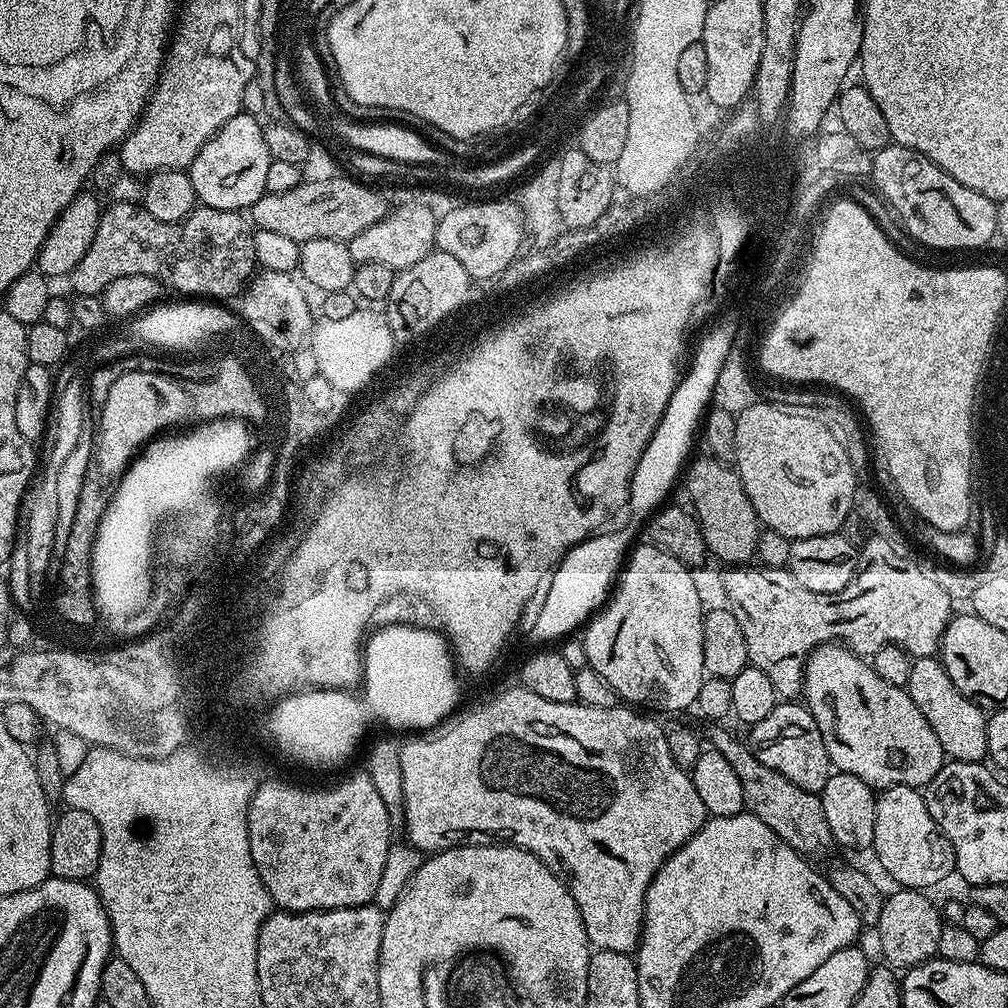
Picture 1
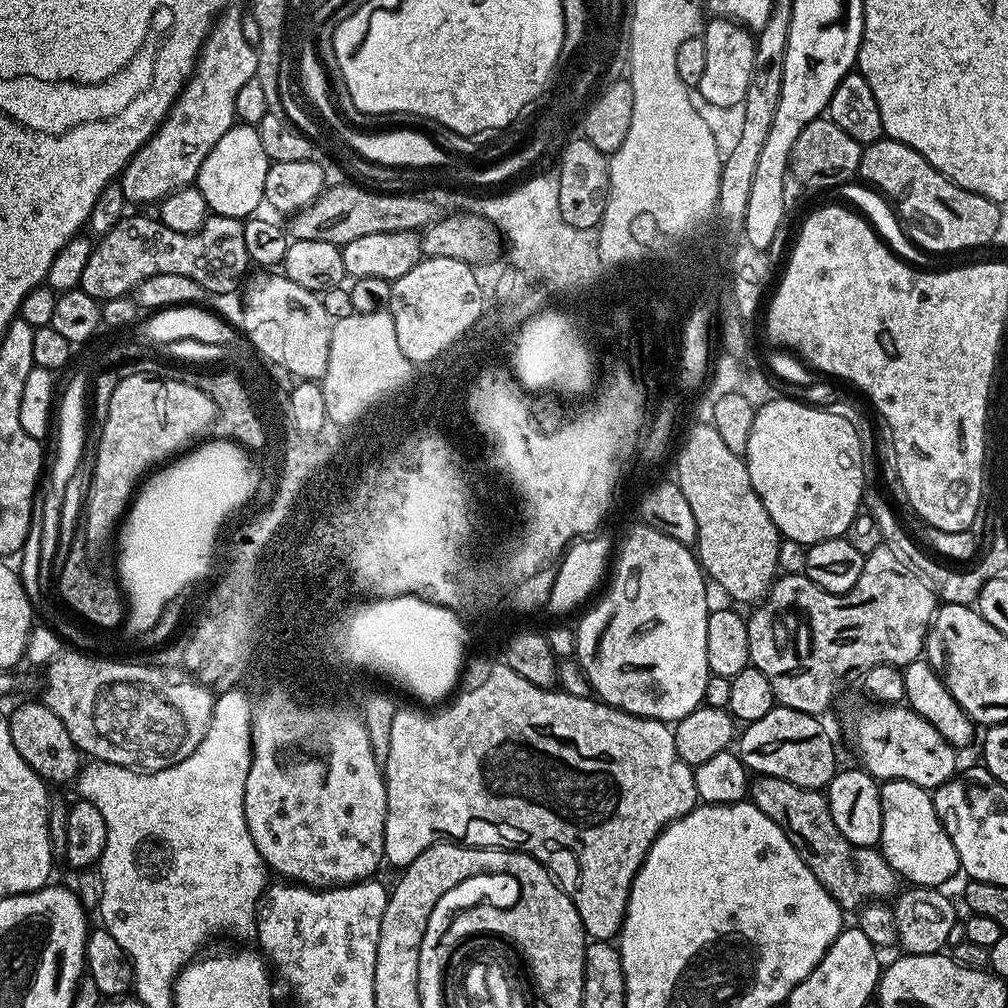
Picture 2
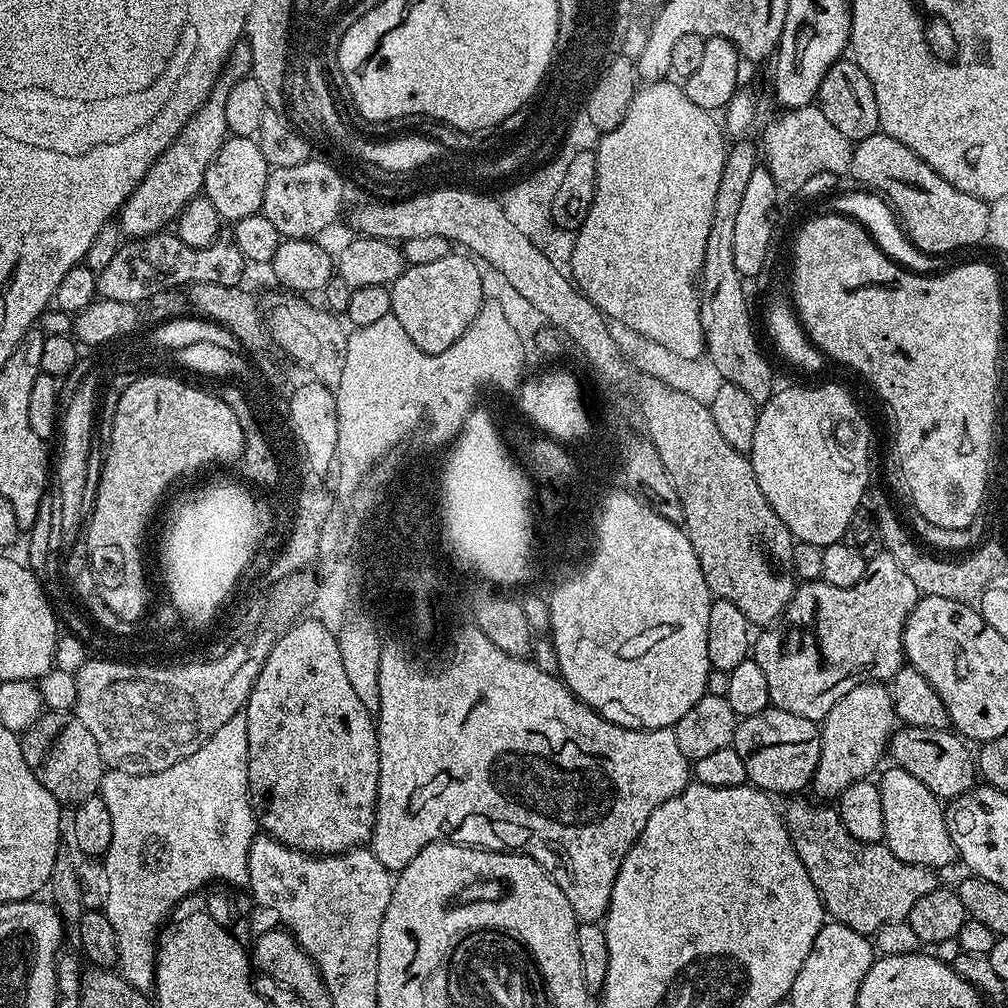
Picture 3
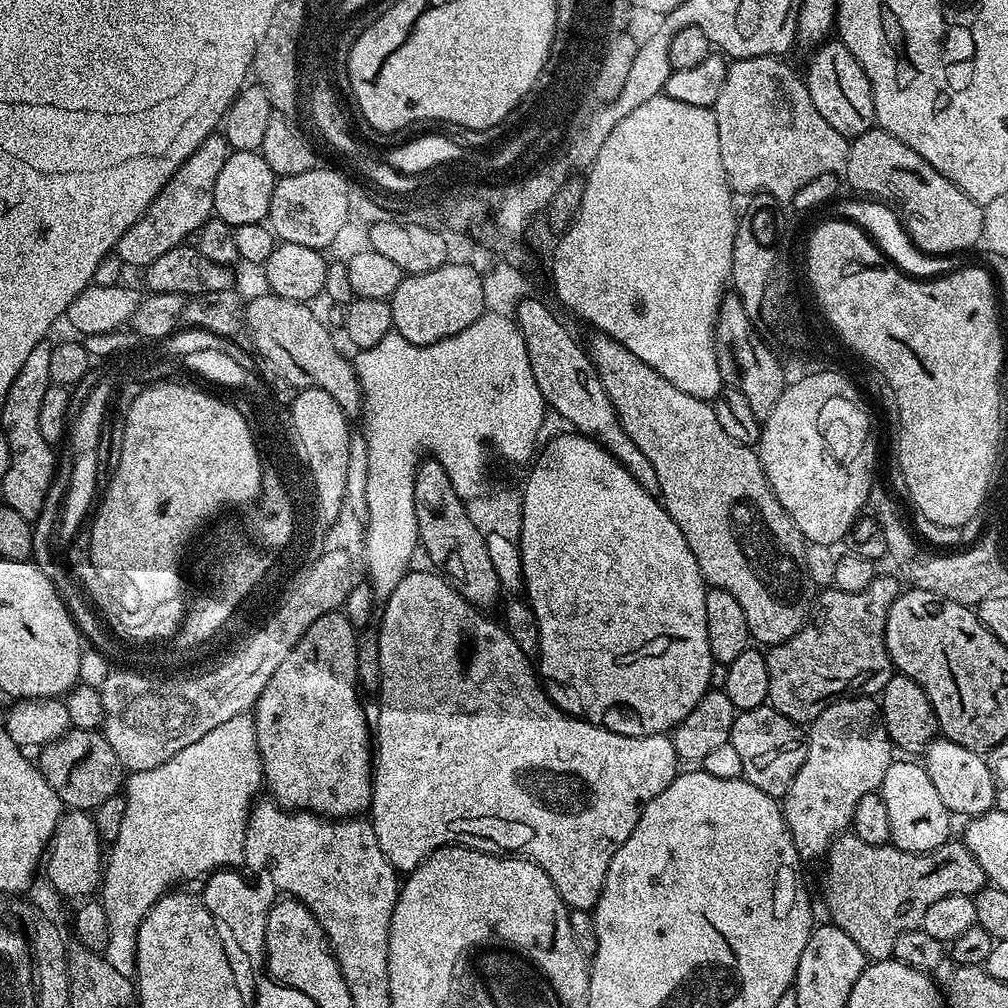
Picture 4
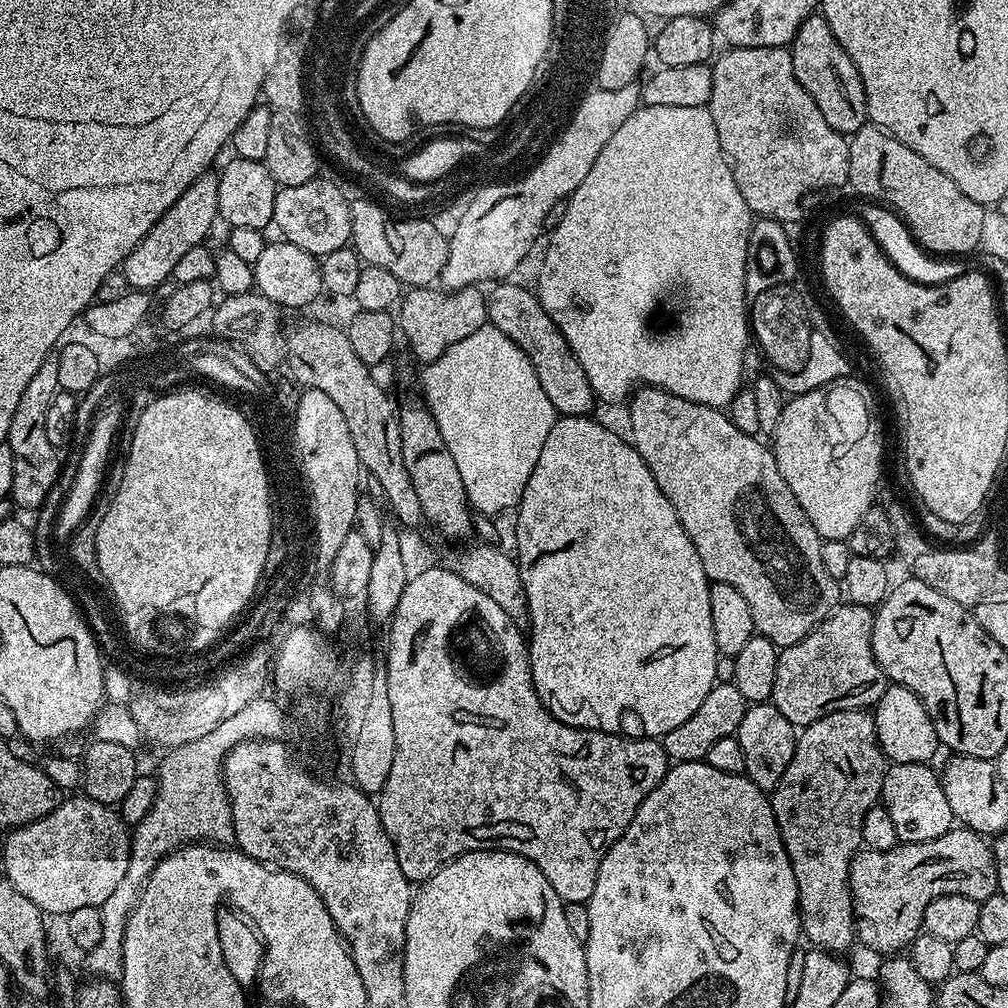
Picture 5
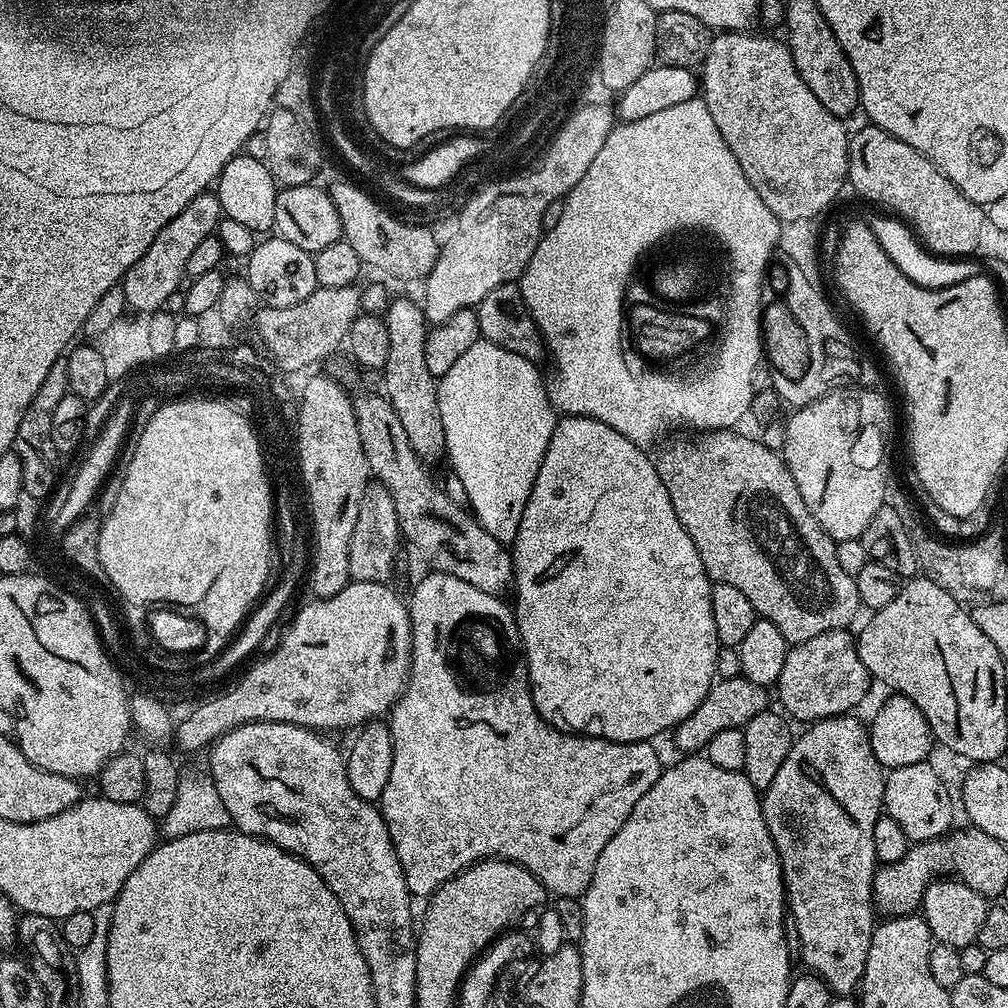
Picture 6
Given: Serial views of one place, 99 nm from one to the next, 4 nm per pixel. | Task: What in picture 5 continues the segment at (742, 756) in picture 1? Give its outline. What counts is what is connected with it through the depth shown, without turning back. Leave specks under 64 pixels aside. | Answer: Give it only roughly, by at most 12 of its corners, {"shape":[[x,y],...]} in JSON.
{"shape":[[953,826],[861,850],[856,940],[888,958],[934,898],[997,895],[992,844]]}

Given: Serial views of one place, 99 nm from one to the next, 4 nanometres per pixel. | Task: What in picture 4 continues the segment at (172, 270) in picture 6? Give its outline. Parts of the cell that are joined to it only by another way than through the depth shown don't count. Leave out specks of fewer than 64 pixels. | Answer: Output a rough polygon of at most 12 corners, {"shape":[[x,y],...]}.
{"shape":[[213,134],[116,244],[143,270],[213,215],[230,147]]}

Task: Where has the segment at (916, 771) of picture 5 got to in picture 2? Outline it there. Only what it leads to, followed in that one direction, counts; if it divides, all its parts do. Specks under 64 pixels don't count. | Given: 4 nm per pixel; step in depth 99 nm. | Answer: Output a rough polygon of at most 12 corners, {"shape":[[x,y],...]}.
{"shape":[[880,784],[878,850],[901,881],[940,888],[961,871],[932,792]]}

